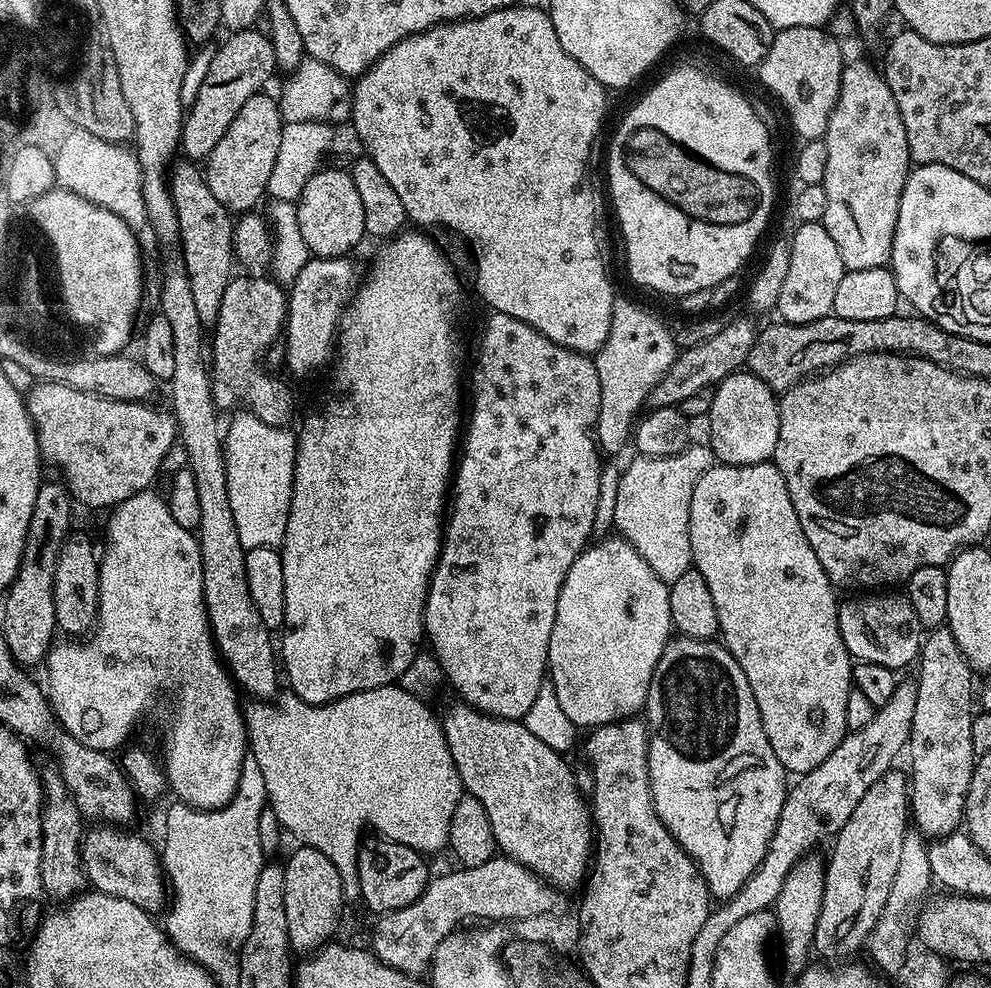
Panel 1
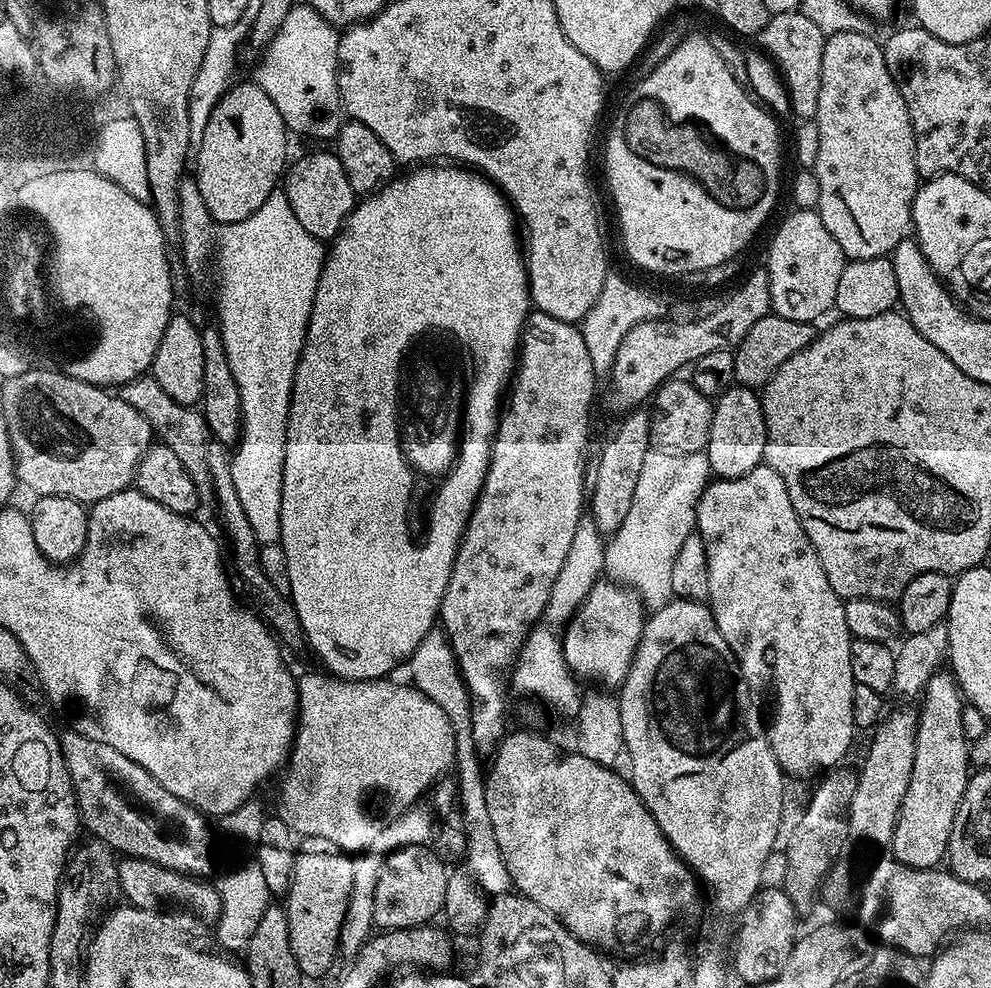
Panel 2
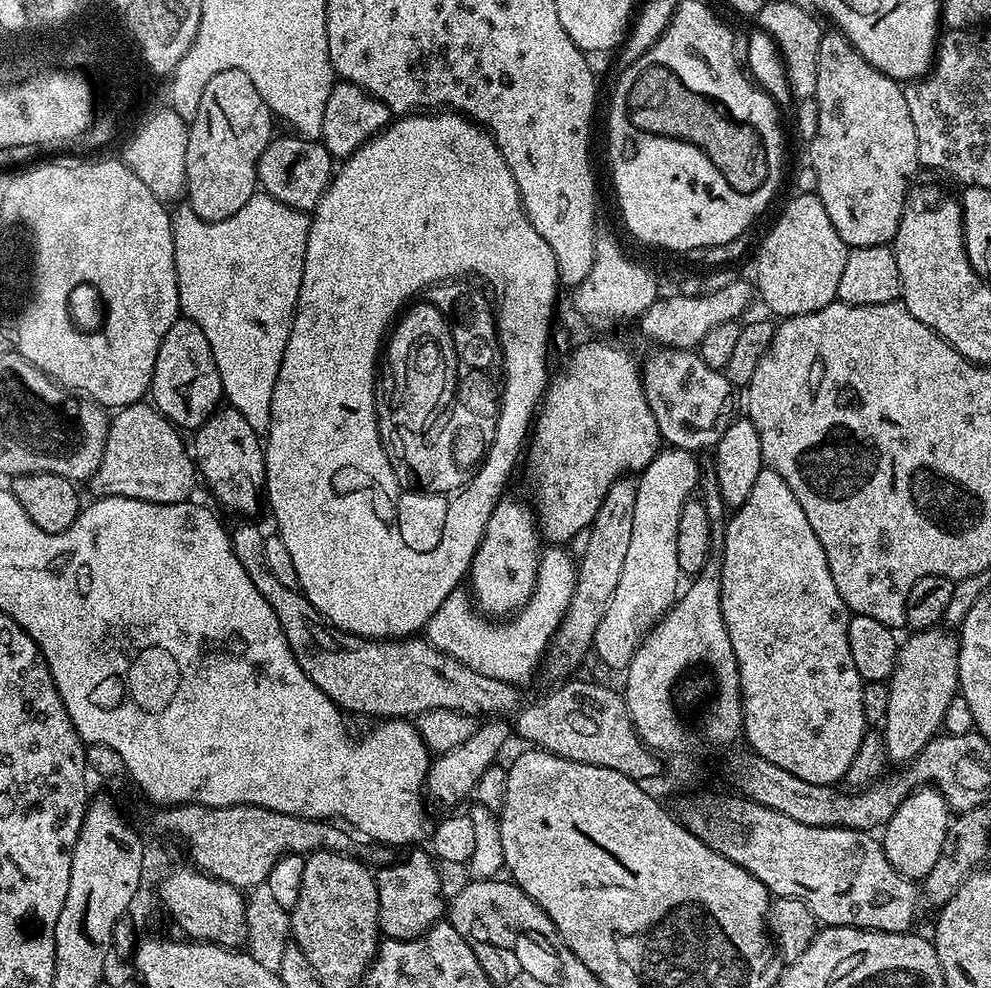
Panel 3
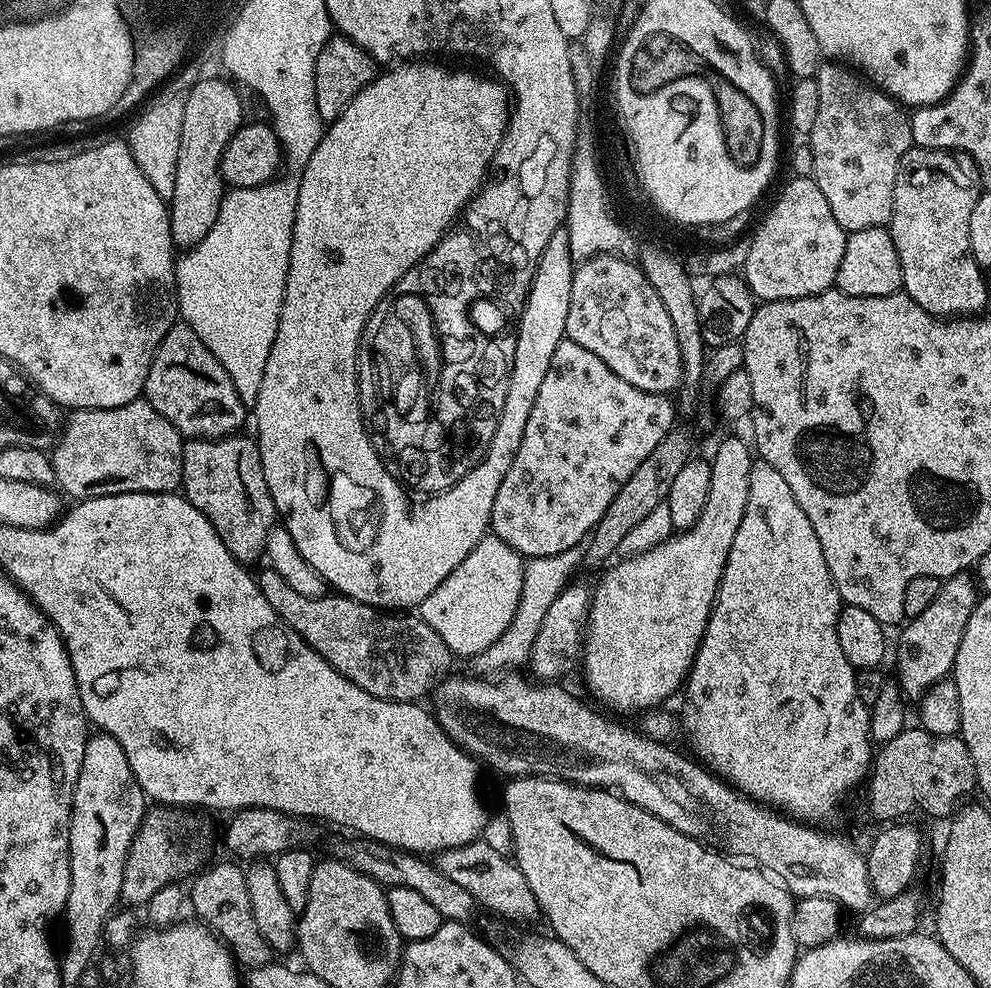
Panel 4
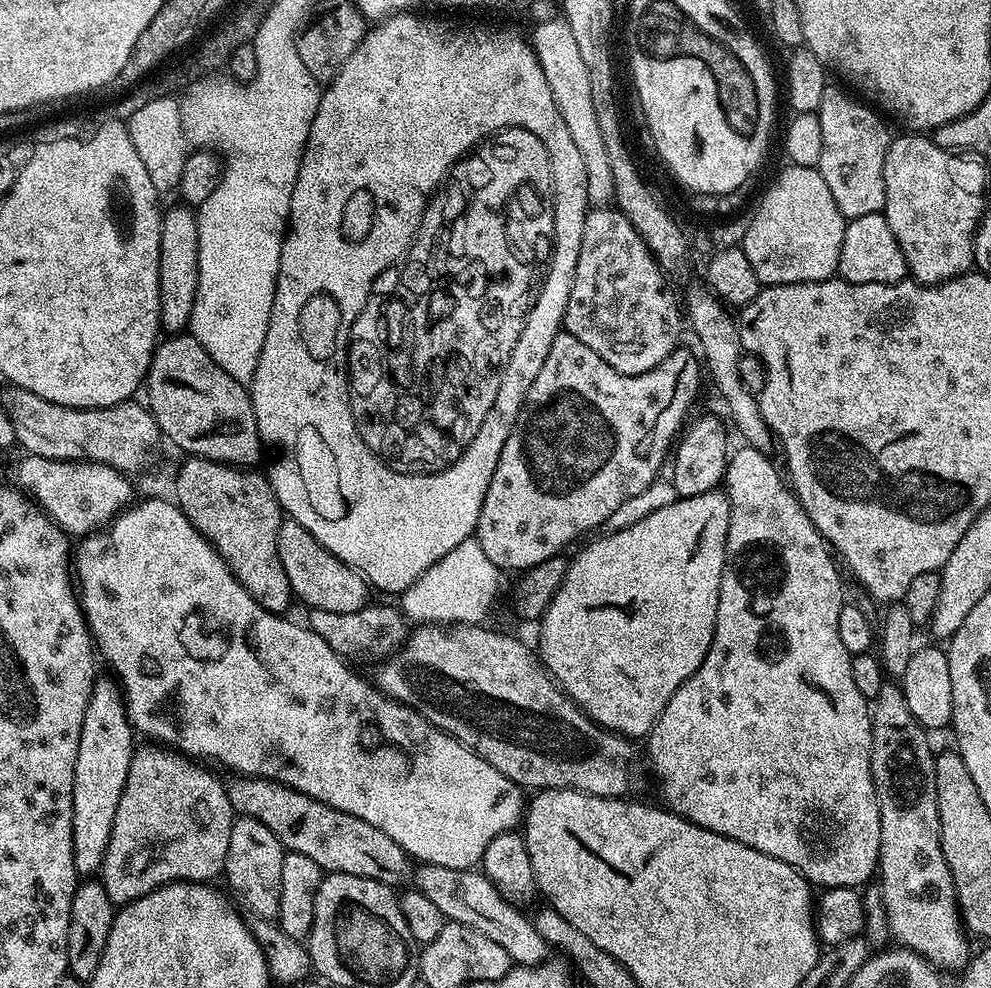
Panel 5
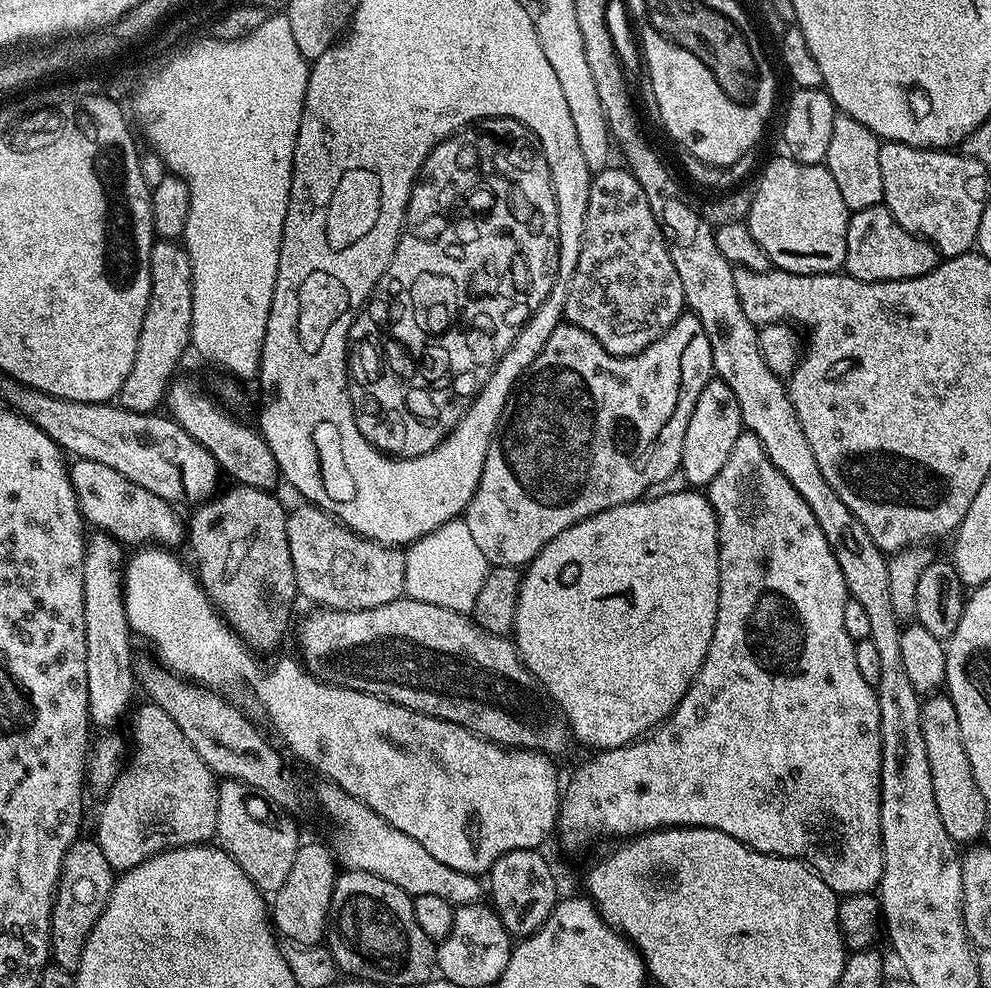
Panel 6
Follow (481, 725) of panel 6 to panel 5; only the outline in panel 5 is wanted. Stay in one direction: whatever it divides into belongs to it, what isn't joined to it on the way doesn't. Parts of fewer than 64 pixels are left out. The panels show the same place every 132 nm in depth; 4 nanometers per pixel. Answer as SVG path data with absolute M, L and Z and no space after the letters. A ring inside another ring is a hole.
M457 624L455 626L420 626L409 635L404 641L403 648L397 648L391 656L387 657L379 665L380 668L374 677L374 683L385 696L391 700L405 704L407 708L412 708L416 712L421 712L434 726L438 726L443 732L448 732L458 742L462 742L477 756L482 757L494 770L506 774L521 788L525 790L543 790L545 788L573 788L579 792L588 792L592 796L603 796L605 798L624 798L629 795L632 788L632 759L636 752L632 749L633 741L626 736L618 736L608 728L603 728L601 724L596 724L590 720L584 711L568 697L563 688L559 687L552 679L547 668L540 661L539 655L532 652L520 640L515 640L512 636L507 636L504 632L491 632L480 624Z

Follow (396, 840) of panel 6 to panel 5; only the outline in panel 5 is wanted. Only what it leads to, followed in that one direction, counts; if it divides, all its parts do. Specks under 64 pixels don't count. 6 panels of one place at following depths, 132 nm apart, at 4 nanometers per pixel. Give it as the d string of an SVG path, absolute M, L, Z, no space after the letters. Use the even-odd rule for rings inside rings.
M425 864L415 869L414 880L416 876L415 887L438 910L442 910L445 921L453 920L459 924L470 926L478 930L478 934L486 934L486 938L498 942L506 954L510 954L513 965L531 966L534 964L543 964L549 959L550 949L548 944L538 934L535 923L528 920L519 912L517 905L511 900L505 900L501 892L498 891L480 870L454 870L446 866L434 866Z

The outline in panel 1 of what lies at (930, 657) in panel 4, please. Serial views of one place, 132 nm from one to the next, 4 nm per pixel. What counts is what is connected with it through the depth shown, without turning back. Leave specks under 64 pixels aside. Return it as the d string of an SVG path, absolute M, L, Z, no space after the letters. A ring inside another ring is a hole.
M891 770L870 786L862 802L854 806L854 814L846 818L846 826L831 841L832 857L827 857L824 870L822 914L818 914L814 934L817 957L844 960L855 957L852 955L867 945L868 936L886 906L886 898L890 898L890 886L894 886L894 874L898 874L902 838L909 830L910 780L905 773L903 776Z

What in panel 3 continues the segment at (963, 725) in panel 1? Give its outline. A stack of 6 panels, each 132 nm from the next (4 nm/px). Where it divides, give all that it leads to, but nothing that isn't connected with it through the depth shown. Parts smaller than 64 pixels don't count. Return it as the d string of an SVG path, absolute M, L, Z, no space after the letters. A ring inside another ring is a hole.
M925 786L910 793L882 828L884 853L890 866L907 880L923 881L924 876L930 874L934 862L940 860L942 842L946 842L949 823L950 809L939 792Z

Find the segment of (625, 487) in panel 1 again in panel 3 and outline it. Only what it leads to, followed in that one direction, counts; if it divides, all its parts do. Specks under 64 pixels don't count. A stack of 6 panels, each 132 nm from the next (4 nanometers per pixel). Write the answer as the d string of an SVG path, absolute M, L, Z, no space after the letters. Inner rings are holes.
M671 446L665 447L663 450L657 452L656 456L647 466L643 472L639 473L636 480L636 497L634 498L634 530L630 530L630 546L626 549L626 562L622 562L622 578L618 578L618 590L614 590L614 598L608 603L606 614L598 622L598 626L594 630L594 638L592 639L591 651L596 652L598 659L602 660L608 667L623 671L627 669L628 664L634 658L636 647L641 640L648 635L649 630L652 629L653 624L676 603L678 593L681 591L682 573L678 566L678 518L682 514L682 506L686 501L693 499L696 488L696 479L700 476L700 468L696 465L697 457L690 452L683 452L681 448L673 448Z

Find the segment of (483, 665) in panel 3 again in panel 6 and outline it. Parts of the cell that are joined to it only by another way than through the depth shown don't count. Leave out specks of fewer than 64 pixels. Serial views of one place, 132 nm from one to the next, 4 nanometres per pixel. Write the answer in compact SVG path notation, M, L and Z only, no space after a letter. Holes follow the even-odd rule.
M462 518L446 522L438 530L407 545L404 565L404 596L407 599L430 602L430 606L442 606L446 610L465 614L471 613L490 571L486 554L478 550L474 537L470 534L470 526Z

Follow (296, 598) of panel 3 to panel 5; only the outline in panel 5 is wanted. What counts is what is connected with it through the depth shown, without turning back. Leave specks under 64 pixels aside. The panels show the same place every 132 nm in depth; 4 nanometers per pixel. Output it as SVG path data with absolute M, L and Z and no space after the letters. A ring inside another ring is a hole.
M369 602L350 614L334 614L334 610L311 609L306 626L322 638L339 656L356 660L383 661L397 648L403 648L410 635L410 624L399 607ZM409 627L409 628L408 628ZM353 656L353 657L352 657Z

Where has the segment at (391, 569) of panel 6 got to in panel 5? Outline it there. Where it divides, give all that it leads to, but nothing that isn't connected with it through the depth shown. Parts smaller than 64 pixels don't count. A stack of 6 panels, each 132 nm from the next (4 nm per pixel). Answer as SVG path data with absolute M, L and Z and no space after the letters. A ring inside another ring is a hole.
M281 519L278 530L278 558L282 558L282 570L290 578L293 597L309 609L334 610L334 614L350 614L369 603L370 585L360 573L346 566L334 554L330 554L296 520Z

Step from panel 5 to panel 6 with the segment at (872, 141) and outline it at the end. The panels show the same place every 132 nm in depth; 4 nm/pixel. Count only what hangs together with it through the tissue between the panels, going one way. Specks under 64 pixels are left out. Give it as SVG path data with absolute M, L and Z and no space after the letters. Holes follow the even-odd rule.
M837 114L834 118L834 130L830 134L830 150L826 150L824 164L834 174L834 183L838 185L838 190L842 194L842 202L846 202L849 213L858 210L866 210L875 204L883 204L884 191L882 190L882 166L878 166L878 150L882 141L879 136L875 136L862 122L854 122L854 118Z

